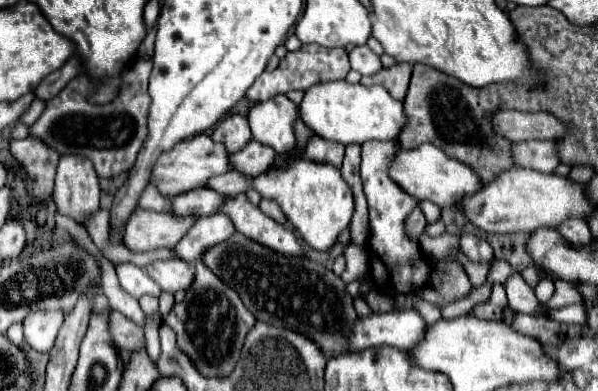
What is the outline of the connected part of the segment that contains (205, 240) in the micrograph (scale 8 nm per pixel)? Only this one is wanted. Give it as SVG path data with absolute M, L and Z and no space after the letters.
M215 213L209 217L197 217L191 231L177 243L175 251L183 261L195 261L199 255L225 239L229 239L235 233L235 225L227 215Z

